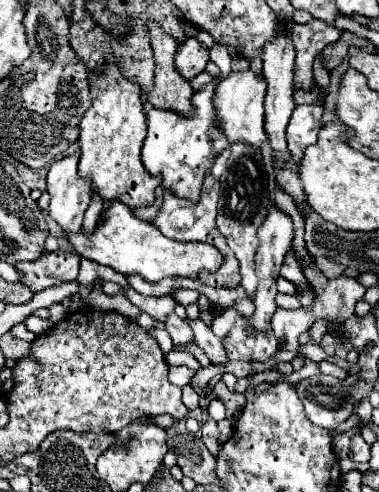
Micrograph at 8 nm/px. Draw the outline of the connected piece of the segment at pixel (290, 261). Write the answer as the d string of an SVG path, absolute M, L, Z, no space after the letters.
M290 250L290 252L286 252L286 256L284 256L282 276L284 276L286 280L294 282L296 286L302 286L302 288L306 286L306 278L304 278L304 274L302 274L302 270L300 270L298 262L296 262L296 256L292 254L292 250Z

